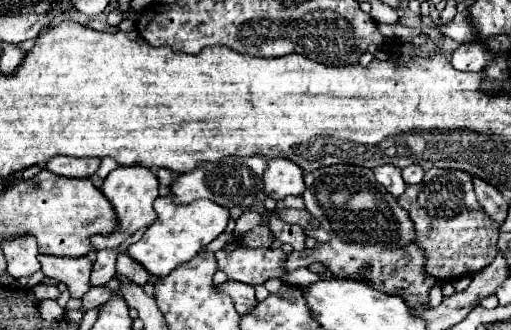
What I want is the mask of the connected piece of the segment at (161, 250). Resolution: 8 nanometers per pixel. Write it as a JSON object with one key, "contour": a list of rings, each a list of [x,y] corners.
{"contour":[[[158,196],[154,202],[156,222],[146,230],[140,242],[126,250],[126,254],[144,266],[154,276],[168,276],[178,264],[192,260],[206,244],[218,238],[228,224],[228,210],[218,208],[218,204],[210,204],[210,200],[196,200],[194,204],[174,206],[172,196]]]}

